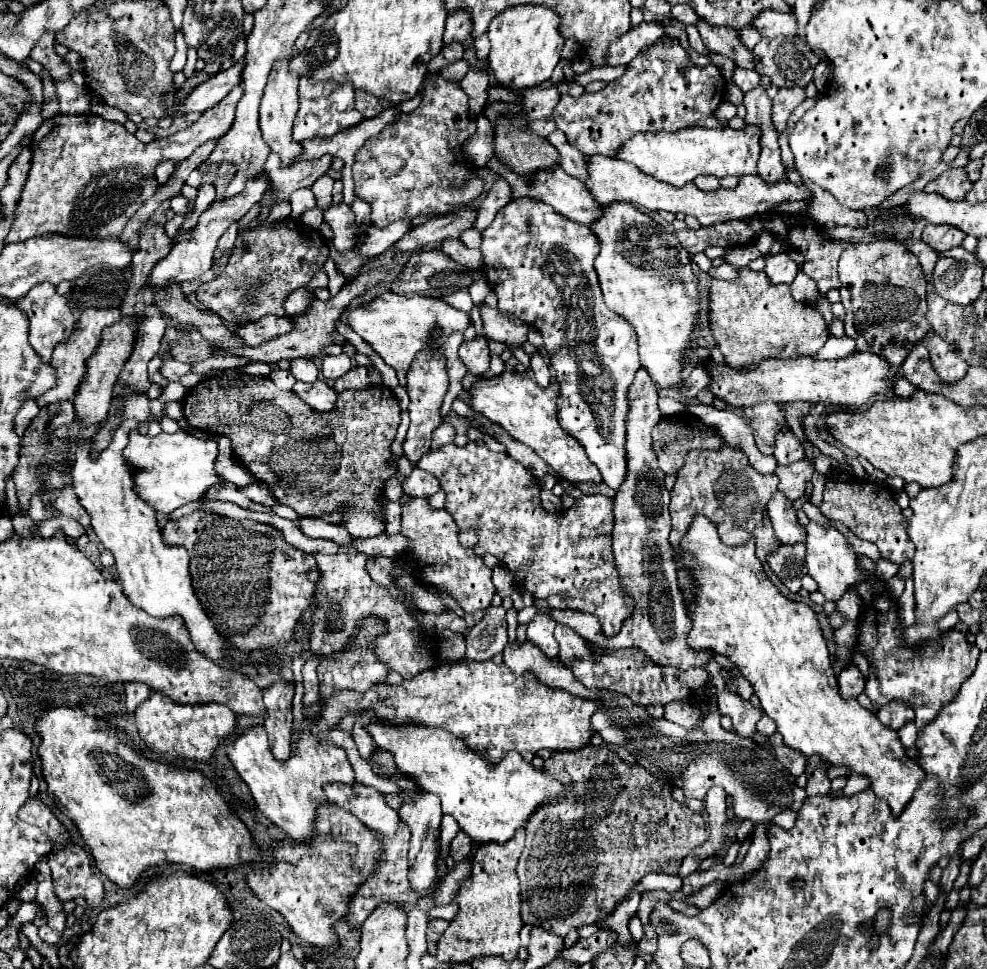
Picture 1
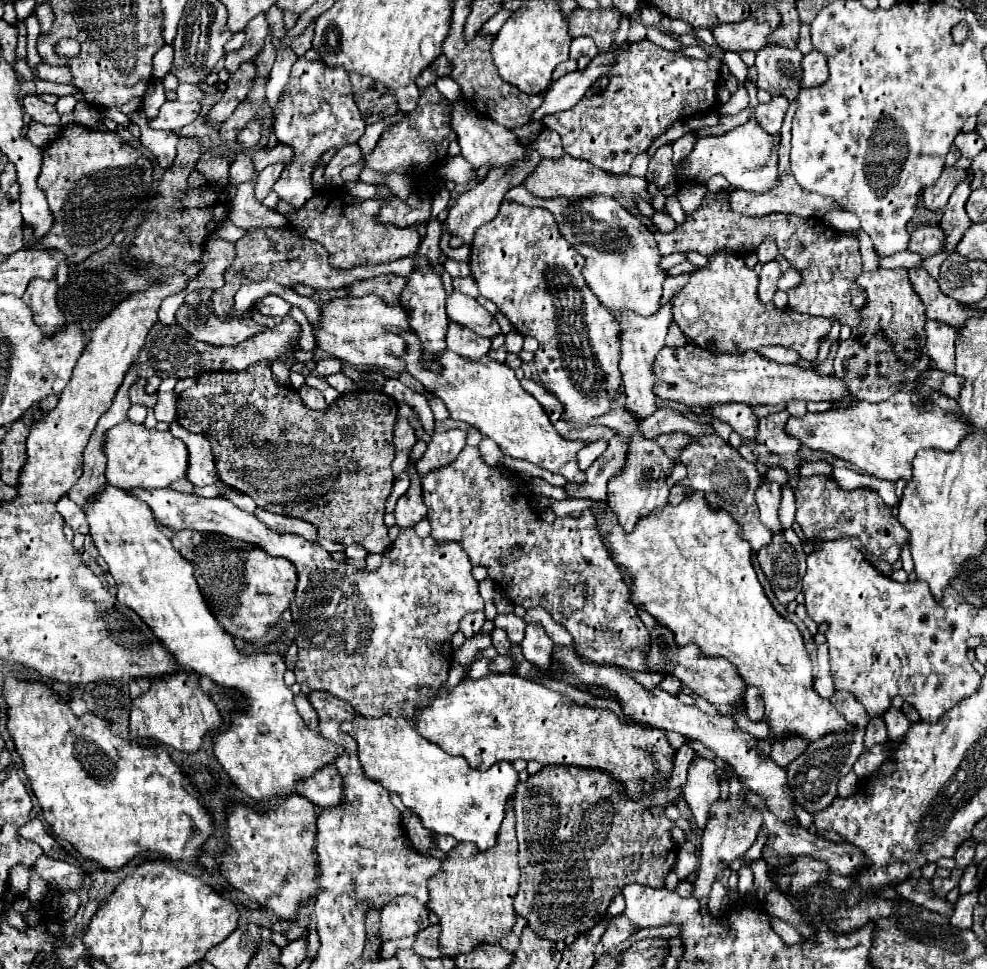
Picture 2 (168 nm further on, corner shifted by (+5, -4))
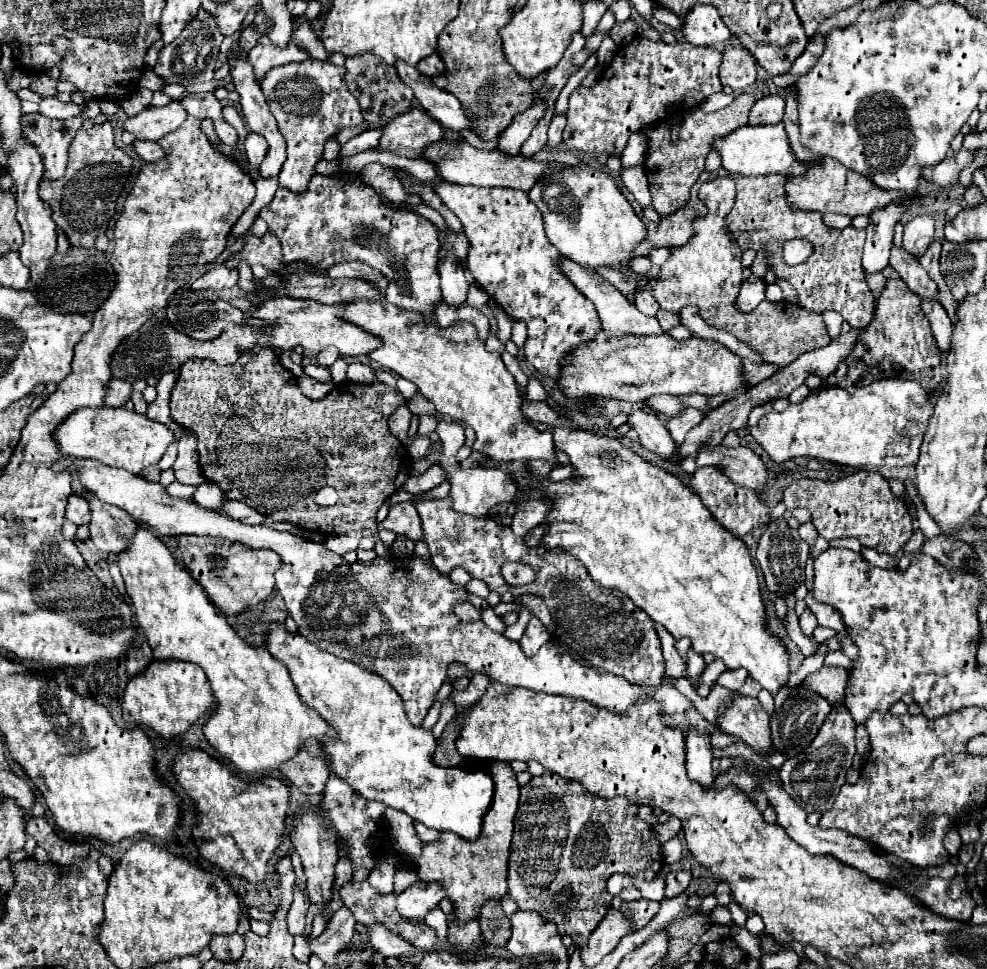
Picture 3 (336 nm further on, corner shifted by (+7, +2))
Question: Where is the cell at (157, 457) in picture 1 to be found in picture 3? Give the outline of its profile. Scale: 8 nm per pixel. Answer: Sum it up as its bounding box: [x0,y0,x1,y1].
[55,407,175,475]

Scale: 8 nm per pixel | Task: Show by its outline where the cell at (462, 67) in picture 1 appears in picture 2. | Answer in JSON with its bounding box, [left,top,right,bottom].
[435,77,461,101]

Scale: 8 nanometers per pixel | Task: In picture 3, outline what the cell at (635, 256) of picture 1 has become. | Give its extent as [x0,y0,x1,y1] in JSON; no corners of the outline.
[529,163,647,295]

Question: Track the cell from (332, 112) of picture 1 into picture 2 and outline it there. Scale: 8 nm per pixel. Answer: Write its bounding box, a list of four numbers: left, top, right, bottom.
[273,57,365,207]

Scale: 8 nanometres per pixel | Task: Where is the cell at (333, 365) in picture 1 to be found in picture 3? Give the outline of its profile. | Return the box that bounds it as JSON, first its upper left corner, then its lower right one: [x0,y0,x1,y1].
[315,347,339,367]

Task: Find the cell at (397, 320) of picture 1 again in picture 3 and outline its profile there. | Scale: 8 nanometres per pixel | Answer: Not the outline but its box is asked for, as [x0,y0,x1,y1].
[253,297,381,357]

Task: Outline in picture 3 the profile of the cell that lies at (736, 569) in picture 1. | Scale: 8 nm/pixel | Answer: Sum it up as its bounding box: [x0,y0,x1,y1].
[509,427,791,695]

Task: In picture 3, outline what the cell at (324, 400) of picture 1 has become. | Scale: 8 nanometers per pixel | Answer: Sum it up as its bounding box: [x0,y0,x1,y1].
[299,375,333,401]

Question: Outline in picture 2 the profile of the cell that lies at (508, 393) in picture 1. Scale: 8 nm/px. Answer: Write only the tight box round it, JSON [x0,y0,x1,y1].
[391,327,587,483]

